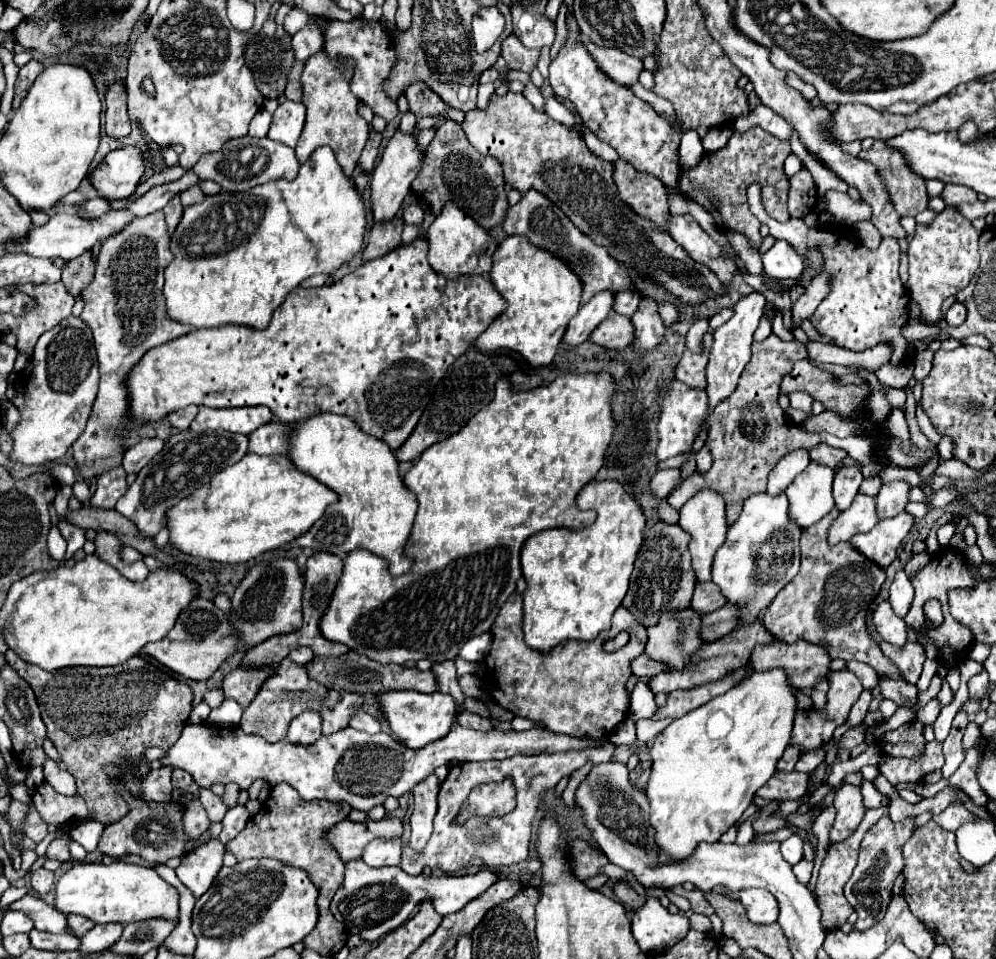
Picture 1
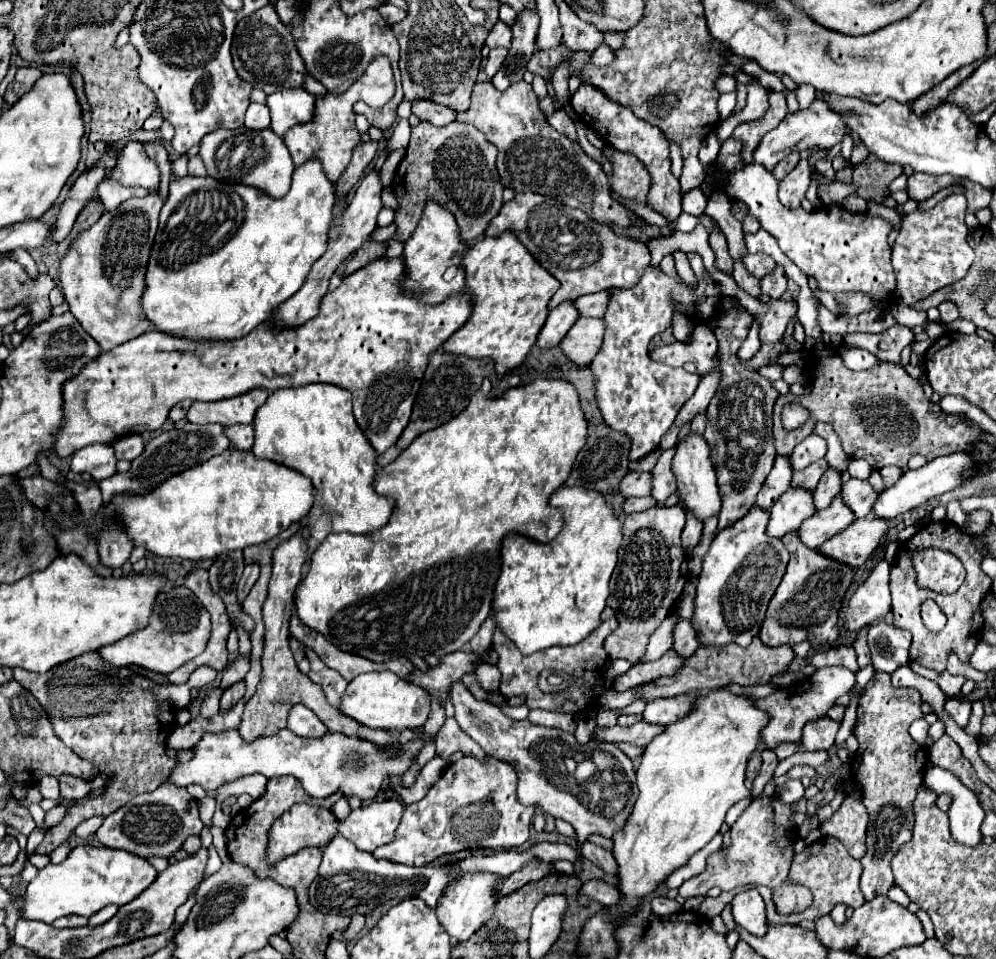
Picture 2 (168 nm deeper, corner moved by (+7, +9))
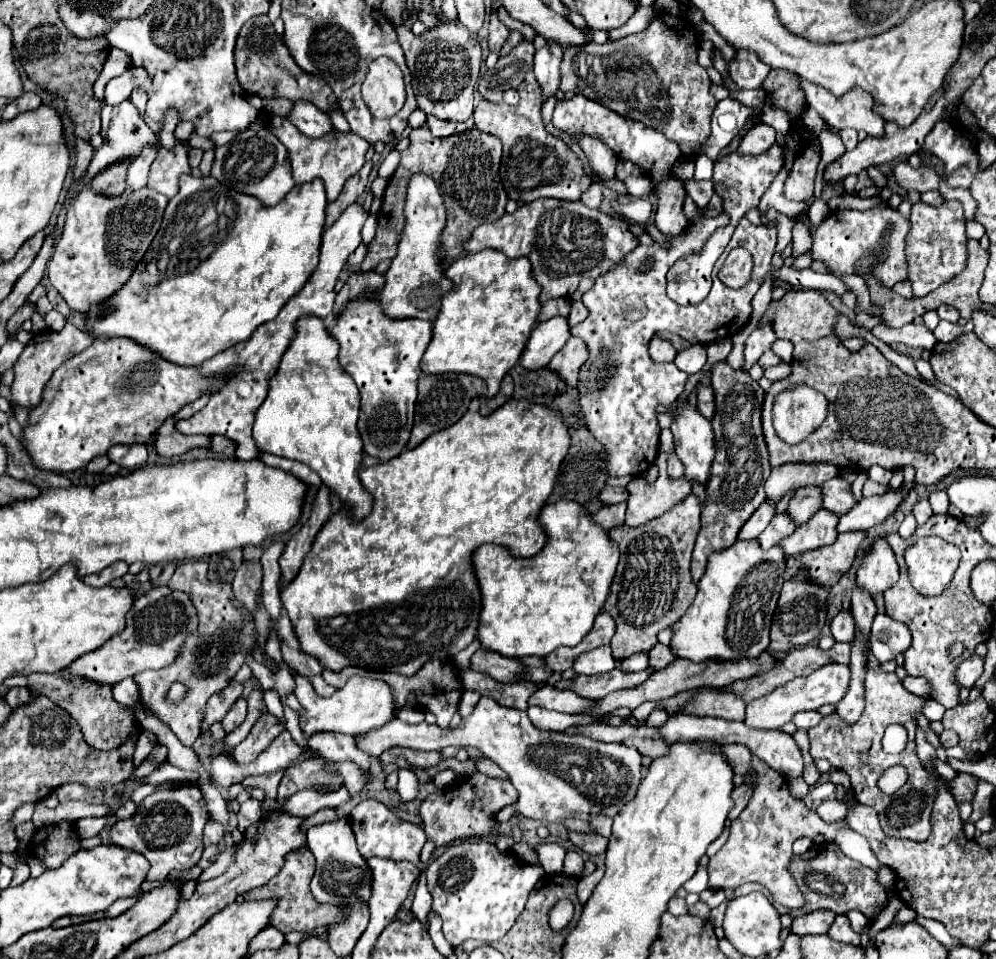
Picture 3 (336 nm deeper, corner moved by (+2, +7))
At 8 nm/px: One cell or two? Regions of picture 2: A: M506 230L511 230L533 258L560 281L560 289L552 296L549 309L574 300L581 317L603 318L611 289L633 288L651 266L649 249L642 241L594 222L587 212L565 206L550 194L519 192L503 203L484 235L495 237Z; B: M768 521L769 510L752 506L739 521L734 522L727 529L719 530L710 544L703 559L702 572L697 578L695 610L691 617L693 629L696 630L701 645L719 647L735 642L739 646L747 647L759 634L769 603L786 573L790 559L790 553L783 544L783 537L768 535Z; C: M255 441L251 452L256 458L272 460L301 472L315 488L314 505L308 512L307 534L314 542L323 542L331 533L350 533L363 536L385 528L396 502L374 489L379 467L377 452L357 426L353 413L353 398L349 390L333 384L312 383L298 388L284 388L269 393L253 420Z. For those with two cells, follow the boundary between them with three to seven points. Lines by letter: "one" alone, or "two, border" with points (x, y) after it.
A: two, border (610, 291), (601, 290), (585, 293), (580, 295), (575, 301)
B: one
C: one

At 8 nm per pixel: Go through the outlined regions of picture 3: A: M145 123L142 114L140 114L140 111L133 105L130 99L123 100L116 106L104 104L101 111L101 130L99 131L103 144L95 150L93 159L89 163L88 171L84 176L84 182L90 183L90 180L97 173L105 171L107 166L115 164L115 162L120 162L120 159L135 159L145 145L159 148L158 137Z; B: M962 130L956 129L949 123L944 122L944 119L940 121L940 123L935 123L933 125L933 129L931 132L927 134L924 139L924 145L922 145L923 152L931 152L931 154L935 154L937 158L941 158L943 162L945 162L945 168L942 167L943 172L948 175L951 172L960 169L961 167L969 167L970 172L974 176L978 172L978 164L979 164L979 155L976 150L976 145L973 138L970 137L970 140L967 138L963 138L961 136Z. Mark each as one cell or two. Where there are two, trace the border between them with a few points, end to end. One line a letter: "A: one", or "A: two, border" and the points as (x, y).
A: one
B: one

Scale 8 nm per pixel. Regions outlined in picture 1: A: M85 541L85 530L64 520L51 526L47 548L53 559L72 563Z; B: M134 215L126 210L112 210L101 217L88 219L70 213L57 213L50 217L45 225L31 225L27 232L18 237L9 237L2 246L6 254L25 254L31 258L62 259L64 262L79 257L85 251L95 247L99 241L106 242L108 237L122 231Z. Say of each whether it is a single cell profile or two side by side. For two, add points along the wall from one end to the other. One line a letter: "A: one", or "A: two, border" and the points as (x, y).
A: two, border (54, 525), (58, 528), (66, 543), (63, 560)
B: one

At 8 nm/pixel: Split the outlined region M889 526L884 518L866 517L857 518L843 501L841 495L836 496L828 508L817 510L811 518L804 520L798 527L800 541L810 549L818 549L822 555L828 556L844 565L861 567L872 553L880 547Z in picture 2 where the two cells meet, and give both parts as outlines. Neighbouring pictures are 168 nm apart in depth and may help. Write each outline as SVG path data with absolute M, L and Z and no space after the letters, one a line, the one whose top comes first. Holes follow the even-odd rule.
M841 495L836 496L831 506L817 510L798 527L800 541L807 548L817 549L834 535L846 530L855 519L856 515L852 513Z
M857 518L844 530L818 547L818 552L844 565L861 567L880 547L889 526L884 518Z

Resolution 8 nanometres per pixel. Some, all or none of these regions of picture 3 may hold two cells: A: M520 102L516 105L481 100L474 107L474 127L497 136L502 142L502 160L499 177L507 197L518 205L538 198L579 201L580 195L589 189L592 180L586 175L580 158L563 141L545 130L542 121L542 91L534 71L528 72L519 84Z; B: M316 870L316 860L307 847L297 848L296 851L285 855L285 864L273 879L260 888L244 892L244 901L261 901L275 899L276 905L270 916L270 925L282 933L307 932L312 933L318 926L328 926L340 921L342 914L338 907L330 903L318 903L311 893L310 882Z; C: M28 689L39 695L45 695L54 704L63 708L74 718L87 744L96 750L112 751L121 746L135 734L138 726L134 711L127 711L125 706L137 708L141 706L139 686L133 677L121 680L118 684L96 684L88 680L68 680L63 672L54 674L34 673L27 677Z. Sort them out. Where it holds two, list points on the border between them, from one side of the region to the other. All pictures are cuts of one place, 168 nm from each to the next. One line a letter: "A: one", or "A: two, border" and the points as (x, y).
A: one
B: one
C: two, border (112, 685), (112, 697), (118, 703), (125, 705)

